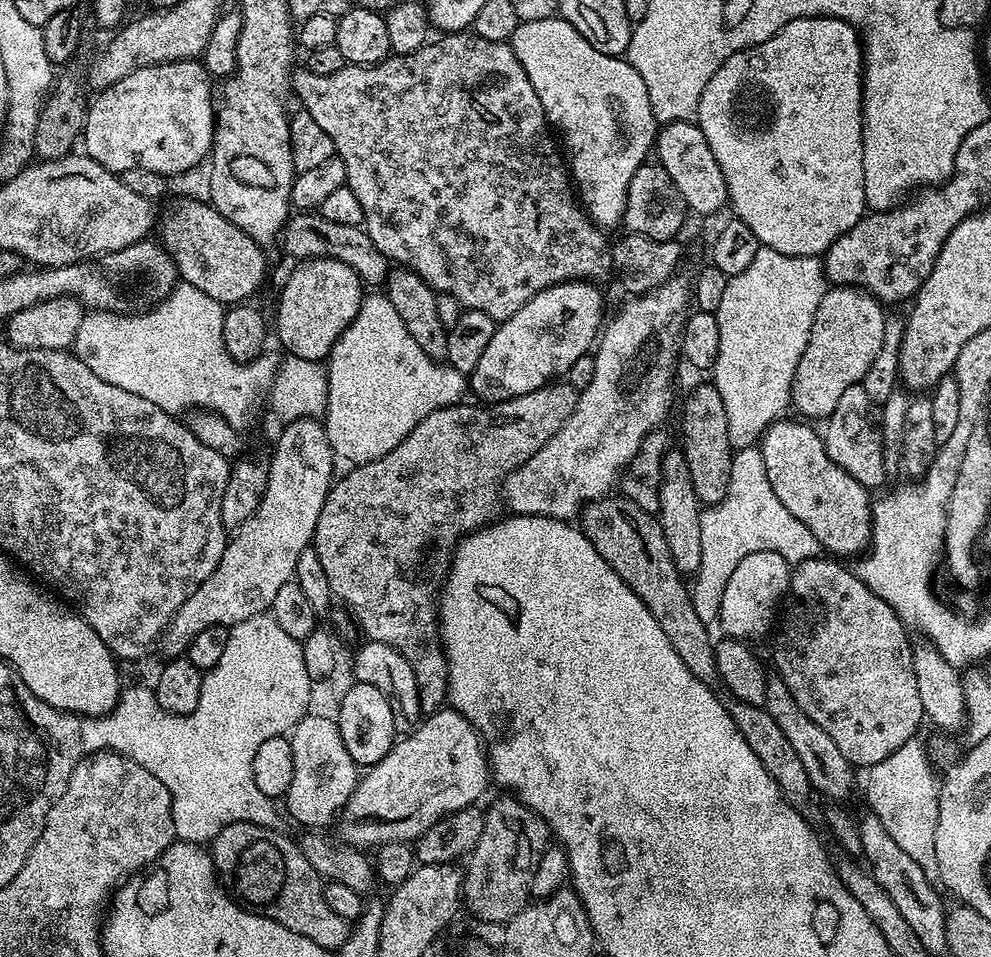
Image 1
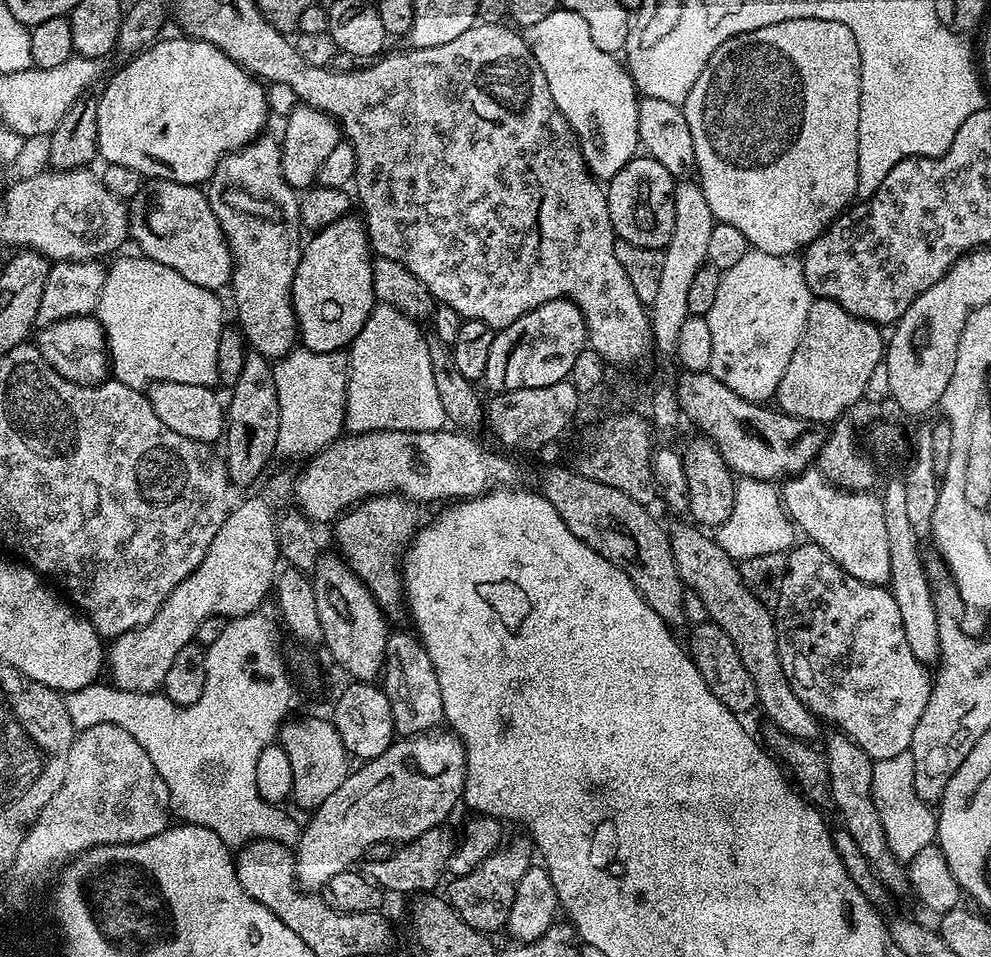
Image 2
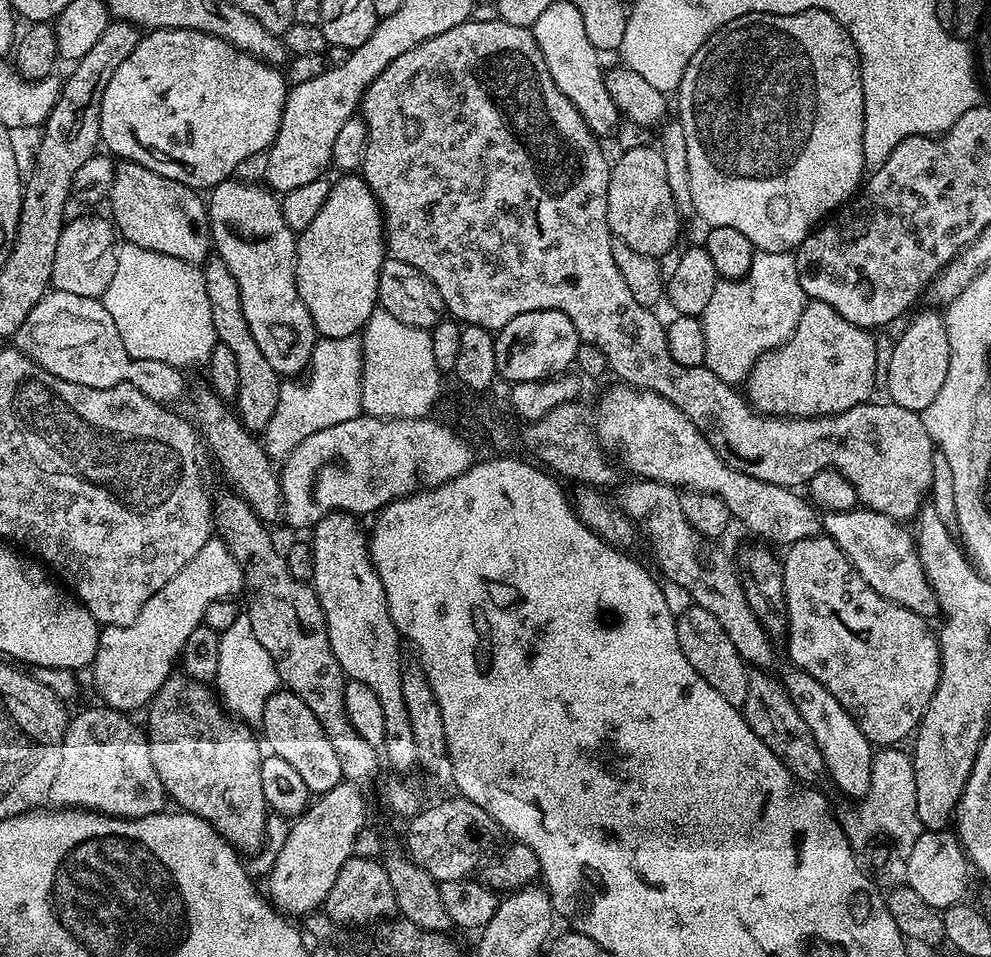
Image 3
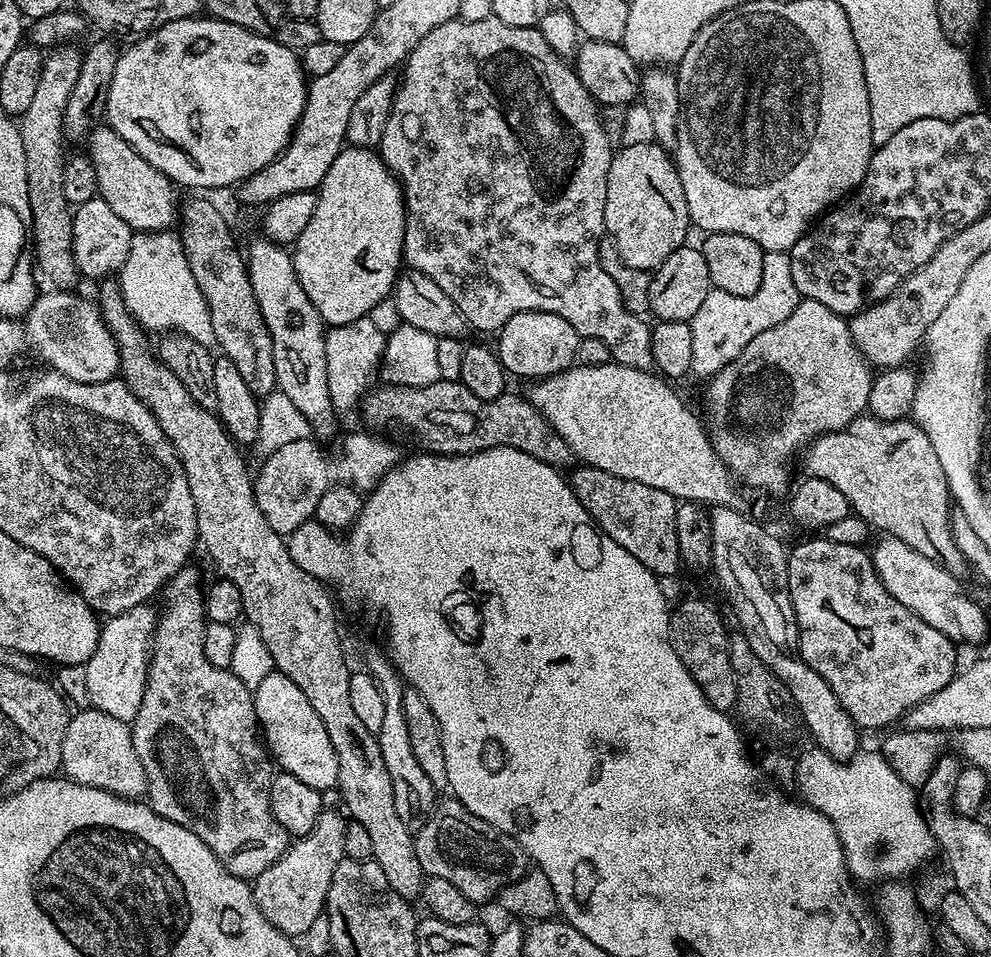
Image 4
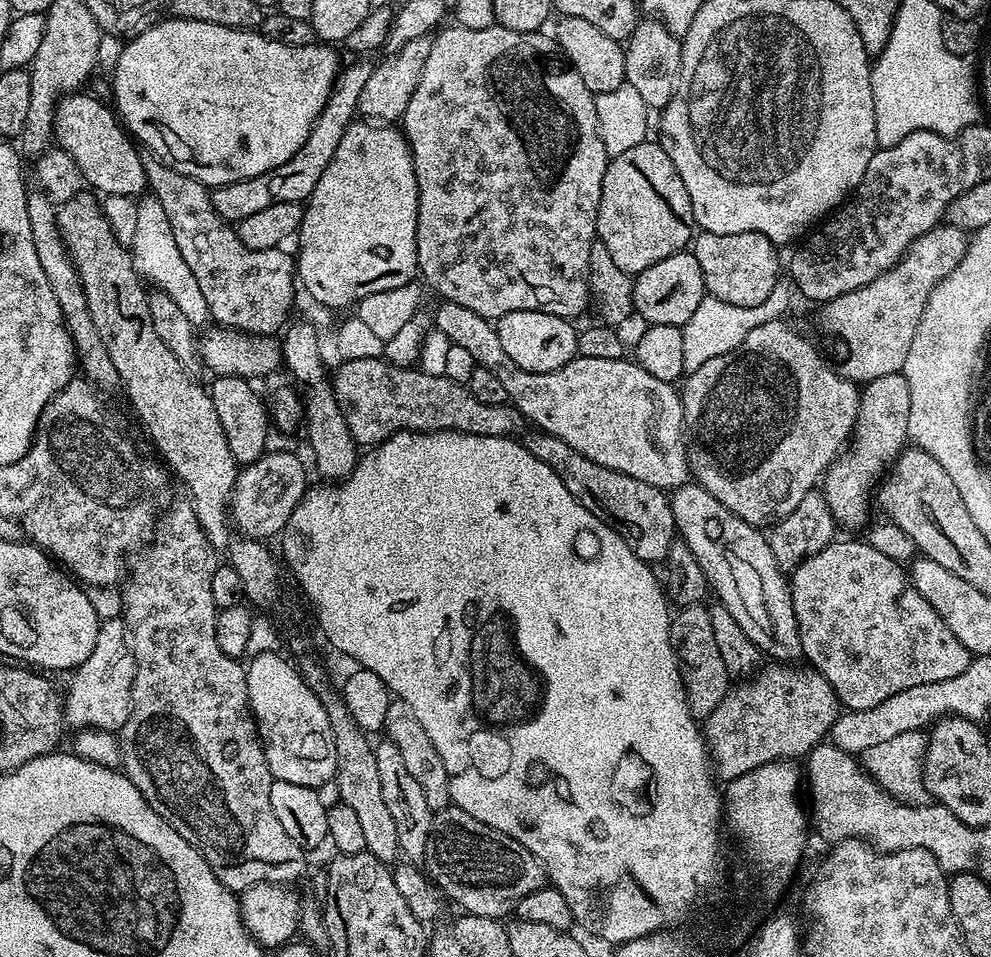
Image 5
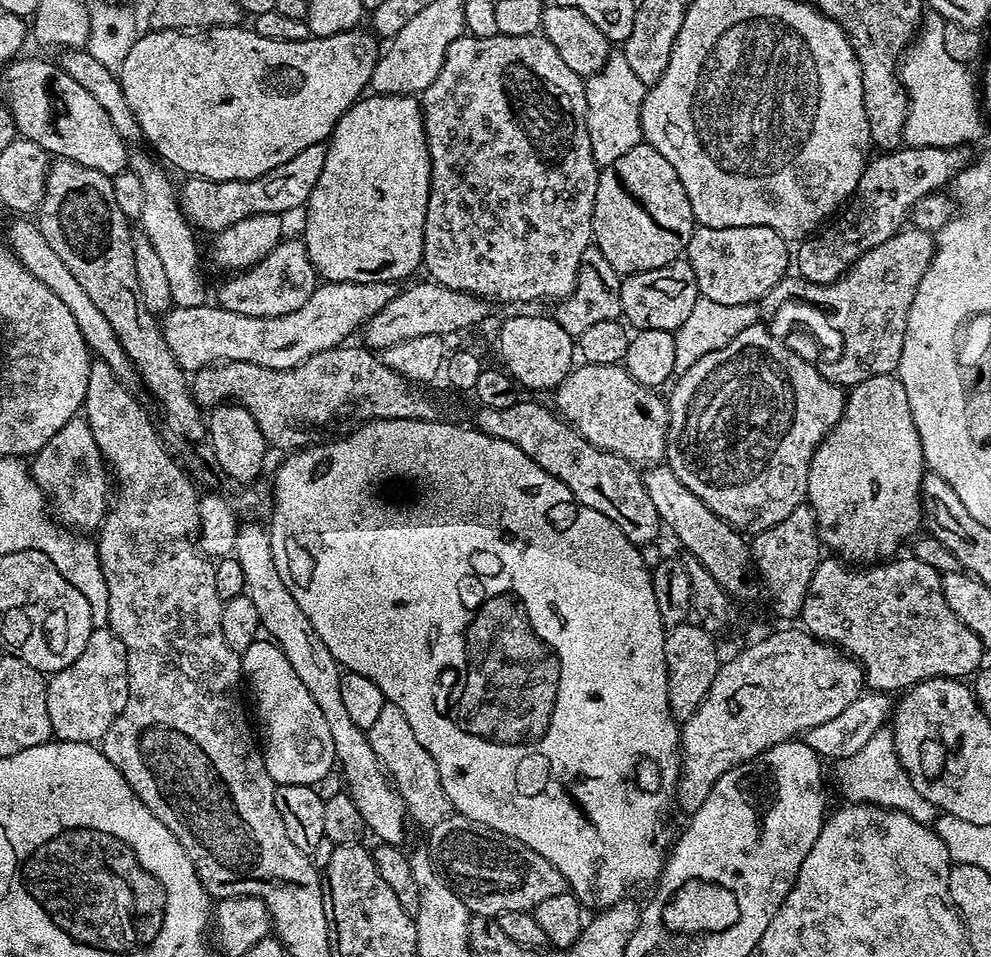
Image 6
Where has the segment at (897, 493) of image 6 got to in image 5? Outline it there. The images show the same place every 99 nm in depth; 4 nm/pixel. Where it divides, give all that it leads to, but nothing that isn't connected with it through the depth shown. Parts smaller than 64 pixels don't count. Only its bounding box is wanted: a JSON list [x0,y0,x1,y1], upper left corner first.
[822,372,910,529]

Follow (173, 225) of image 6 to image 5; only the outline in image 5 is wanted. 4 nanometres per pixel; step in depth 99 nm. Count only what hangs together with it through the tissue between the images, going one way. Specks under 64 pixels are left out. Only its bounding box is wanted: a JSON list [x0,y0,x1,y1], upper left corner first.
[130,194,210,326]

